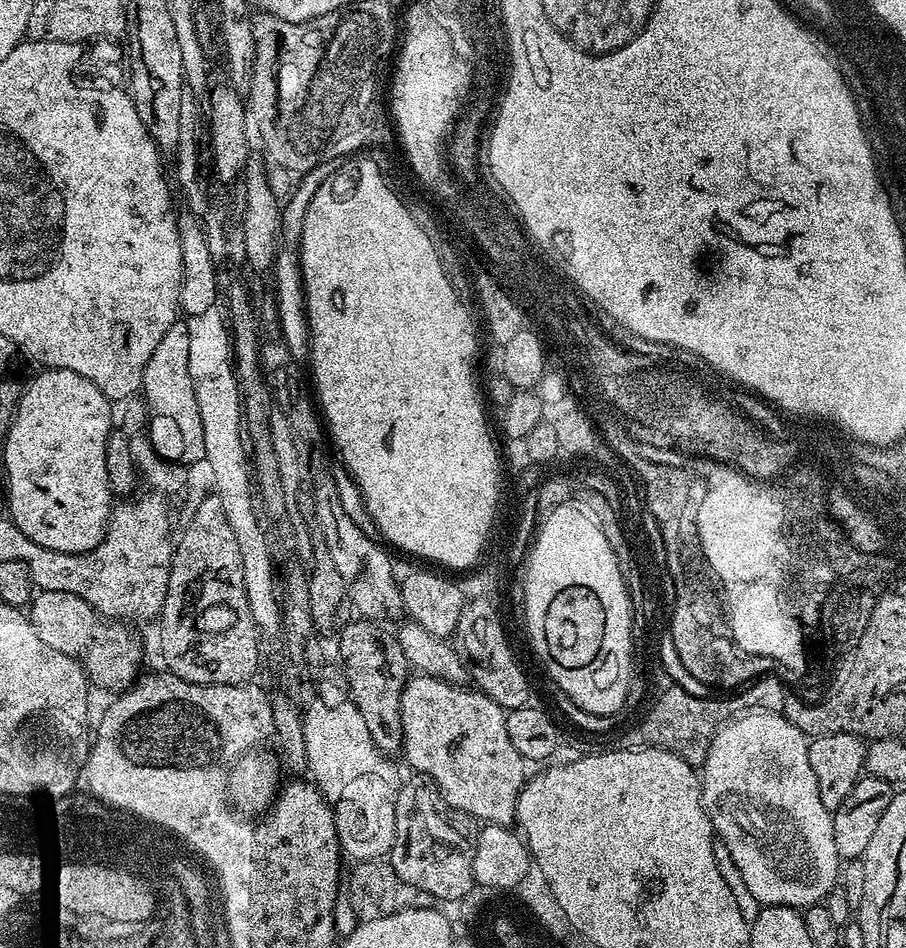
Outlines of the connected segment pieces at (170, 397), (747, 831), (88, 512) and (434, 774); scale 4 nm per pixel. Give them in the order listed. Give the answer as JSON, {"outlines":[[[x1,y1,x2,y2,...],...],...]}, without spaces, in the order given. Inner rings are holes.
{"outlines":[[[177,322,166,330,162,342,154,350,150,362,146,362,146,374,142,396,147,401,149,409,160,416,165,416,177,428,182,444,184,456,188,460,204,460,204,439,202,438,202,418,198,410,198,402,194,398,192,378,190,376,190,334,188,325]],[[749,710,737,716,735,720,728,721,723,728,716,732,716,736,708,747,702,771,699,773,702,802,712,823,715,839,724,844,726,850,730,850,730,858,734,858,734,866,738,866,738,874,742,874,742,882,746,882,750,894,754,894,754,898,761,906,788,906,802,910,825,901,829,892,839,883,842,861,834,843,832,812,823,805,821,794,818,793,818,782,814,770,810,767,808,745,807,736,788,720,787,715,781,714,779,711]],[[61,368,40,370,40,373,28,385,26,383,23,385,20,401,16,404,16,412,12,416,12,425,8,427,8,433,2,437,4,472,8,475,8,509,6,512,16,523,18,530,22,530,22,534,26,534,26,538,30,538,38,546,46,546,55,552,89,552,94,550,94,546,98,546,98,542,102,542,104,531,108,529,108,518,112,515,114,507,114,493,111,486,108,485,108,475,106,474,106,442,108,435,114,431,111,408,111,403,102,394,102,390,98,390,98,386,94,386,94,382,90,382,86,378,82,378,82,374,74,374,70,370]],[[416,674,409,679,408,684,402,690,400,717,402,718,402,730,404,731,402,756,408,759,408,764,412,767,410,769,413,773,426,775,432,780,437,793,439,793,440,799,443,800,443,803,447,805,448,808,464,812,465,815,475,818,480,822,487,822,489,825,508,826,515,821,518,794,524,789,526,783,526,775,524,776,526,761,524,757,518,754,518,750,514,750,514,742,510,742,510,734,506,734,506,712,505,709,498,706,498,702,494,702,485,692,481,692,475,687,447,684,433,676]]]}

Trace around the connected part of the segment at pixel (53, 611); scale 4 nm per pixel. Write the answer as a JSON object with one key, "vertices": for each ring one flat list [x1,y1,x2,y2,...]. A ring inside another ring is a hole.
{"vertices":[[62,590,33,595,30,619,38,638,42,638,42,642,46,642,46,646,51,646,53,650,75,658,95,687,97,684,100,688,127,690,137,679,140,640,132,629,135,627,101,616,82,598]]}

